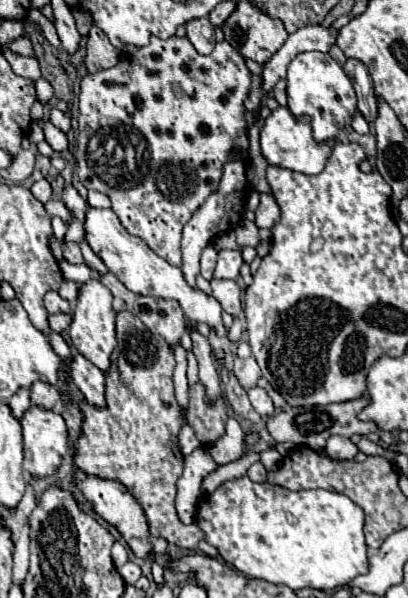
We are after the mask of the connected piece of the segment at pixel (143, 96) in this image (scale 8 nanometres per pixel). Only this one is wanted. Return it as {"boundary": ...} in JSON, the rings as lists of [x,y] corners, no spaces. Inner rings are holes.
{"boundary":[[[154,37],[150,39],[150,43],[146,47],[138,47],[136,53],[120,59],[112,69],[106,71],[98,71],[98,73],[88,73],[82,79],[80,85],[80,115],[78,115],[78,143],[76,143],[76,151],[74,157],[78,161],[78,177],[82,181],[82,185],[86,189],[94,189],[100,191],[104,195],[110,197],[112,201],[112,211],[118,215],[120,223],[132,233],[138,235],[140,239],[146,241],[146,245],[160,257],[164,257],[170,265],[182,265],[182,253],[180,253],[180,239],[182,239],[182,229],[184,225],[190,221],[190,217],[194,215],[194,211],[218,189],[218,183],[222,179],[222,171],[224,165],[240,159],[242,155],[248,153],[250,145],[248,145],[248,135],[246,135],[246,109],[244,109],[244,101],[250,93],[250,83],[252,83],[252,73],[246,67],[246,59],[234,51],[234,47],[230,47],[230,43],[222,41],[216,43],[214,51],[210,55],[200,55],[192,43],[186,37],[170,37],[170,39],[160,39]],[[174,83],[180,85],[182,93],[174,93]]]}

